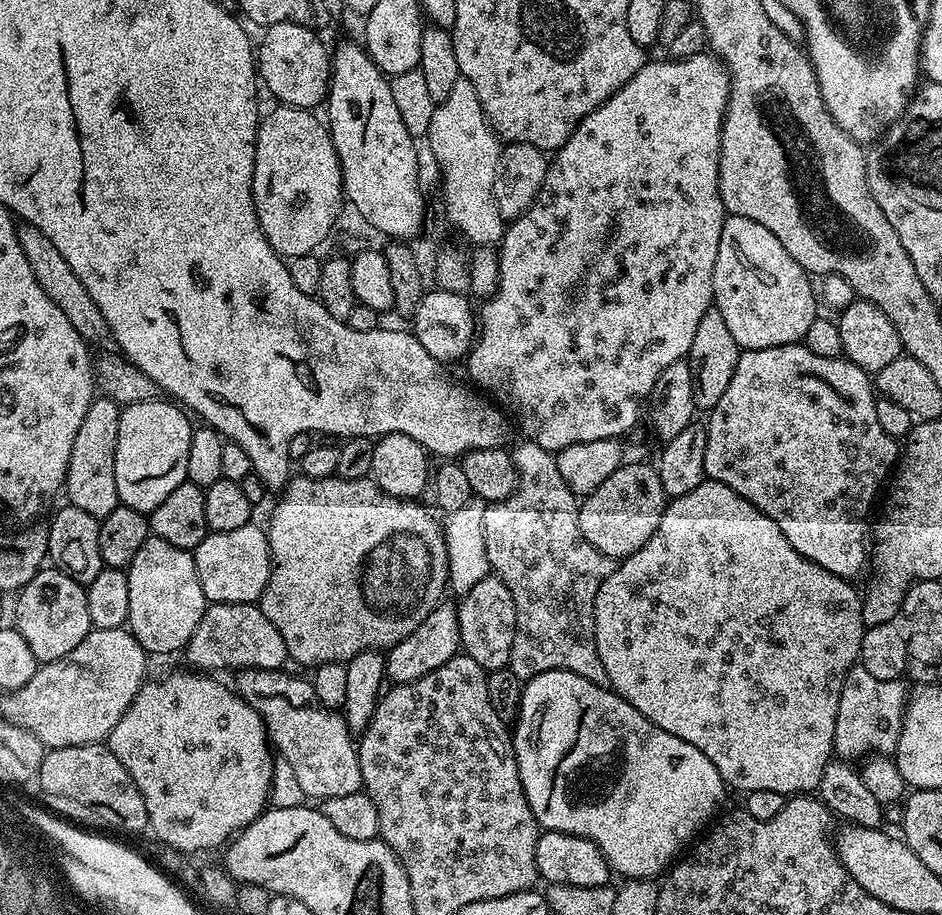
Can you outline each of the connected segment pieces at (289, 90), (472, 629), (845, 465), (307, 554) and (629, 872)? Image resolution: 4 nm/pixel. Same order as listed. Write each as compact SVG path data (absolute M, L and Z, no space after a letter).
M287 20L267 25L265 34L258 40L258 76L277 96L281 105L289 108L316 110L325 103L328 83L332 81L330 48L319 40L317 33L306 26Z
M494 574L482 578L472 590L462 596L458 604L458 626L463 655L474 658L478 666L488 672L508 667L510 650L514 646L516 611L510 590Z
M803 343L783 344L782 346L774 346L773 348L753 348L751 350L741 351L738 358L738 366L734 366L734 378L730 378L730 386L726 386L726 394L722 394L722 398L718 398L718 402L707 413L706 419L706 460L704 462L704 475L709 480L717 480L726 486L730 486L730 490L734 490L738 494L742 494L742 498L746 498L746 502L750 502L758 510L762 510L762 514L766 514L766 518L770 518L777 524L778 530L782 530L782 534L786 534L786 542L790 542L790 546L794 546L794 550L798 550L798 554L802 554L802 558L806 558L810 562L814 562L818 566L822 566L822 570L826 570L835 576L841 576L844 580L855 581L855 576L859 574L870 560L870 520L868 524L868 515L872 512L872 503L876 500L876 495L880 492L880 487L885 487L886 481L889 479L890 473L898 464L898 440L897 437L886 434L886 430L882 430L882 425L878 423L878 410L876 409L877 393L874 391L873 381L870 379L869 373L863 372L858 366L854 366L849 360L834 358L821 358L819 354L810 354L810 350L806 350Z
M374 482L369 488L364 486L340 486L344 488L324 488L328 486L312 486L309 492L292 492L288 490L279 497L280 500L272 508L272 517L266 523L268 545L272 555L272 569L270 578L266 582L266 590L261 594L258 606L278 634L282 634L282 642L286 642L288 658L297 659L305 666L317 666L324 663L341 663L353 660L358 654L366 650L387 650L402 642L441 603L440 596L449 587L447 568L447 547L444 545L442 524L436 521L426 509L416 500L400 500L397 496L386 494Z
M546 670L542 674L531 676L521 687L520 710L514 717L515 724L516 732L514 728L511 733L512 748L516 751L522 790L526 794L526 802L530 804L530 810L534 814L536 823L546 832L565 832L592 840L602 850L609 869L615 875L617 872L620 878L646 880L656 878L656 875L659 877L685 851L684 843L692 839L695 841L701 829L721 811L719 808L720 803L724 800L726 785L724 779L718 774L714 762L710 762L710 758L706 758L706 754L702 754L702 750L690 746L690 742L682 742L682 738L678 738L674 734L666 734L666 730L651 724L642 713L634 710L634 706L630 706L630 702L617 696L611 687L600 688L594 682L574 674L570 670Z

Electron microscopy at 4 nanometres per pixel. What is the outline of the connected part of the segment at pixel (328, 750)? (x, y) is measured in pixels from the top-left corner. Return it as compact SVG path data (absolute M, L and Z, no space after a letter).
M242 668L235 673L234 691L262 718L269 741L294 770L302 794L312 802L354 794L364 787L360 753L348 721L339 711L319 701L311 679L291 676L281 669Z

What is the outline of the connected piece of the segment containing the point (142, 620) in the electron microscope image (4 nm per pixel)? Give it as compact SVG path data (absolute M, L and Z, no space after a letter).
M149 535L148 540L142 542L138 554L134 554L128 563L126 571L130 586L126 627L132 637L153 657L168 656L171 652L183 653L194 630L198 630L198 622L202 622L206 607L192 552L187 548L170 546L170 542L162 542L162 538Z

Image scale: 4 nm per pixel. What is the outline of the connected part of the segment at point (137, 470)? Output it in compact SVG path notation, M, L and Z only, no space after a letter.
M168 398L134 402L128 407L121 407L120 421L118 422L118 446L114 450L114 482L118 486L118 498L120 499L123 507L129 508L130 510L138 510L145 514L150 514L168 497L168 495L171 494L171 492L178 490L178 486L187 481L188 471L186 470L186 454L190 454L190 438L192 437L192 429L194 427L193 421L190 422L188 419L190 419L189 413L185 411L179 403L173 402Z

